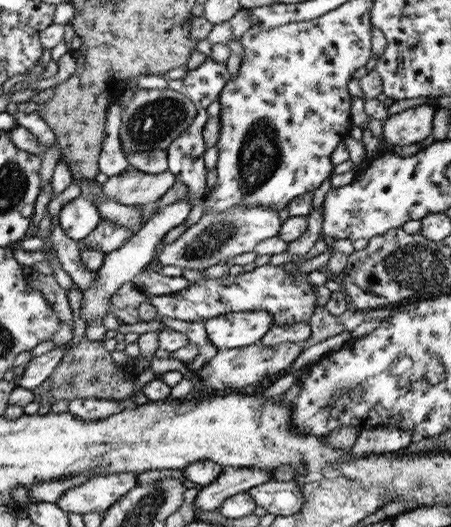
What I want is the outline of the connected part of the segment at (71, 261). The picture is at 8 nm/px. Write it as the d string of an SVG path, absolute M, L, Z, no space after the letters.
M59 225L54 226L49 237L52 240L54 253L58 258L57 263L68 274L75 287L84 291L93 287L97 278L97 271L87 271L79 256L80 241L70 239Z

